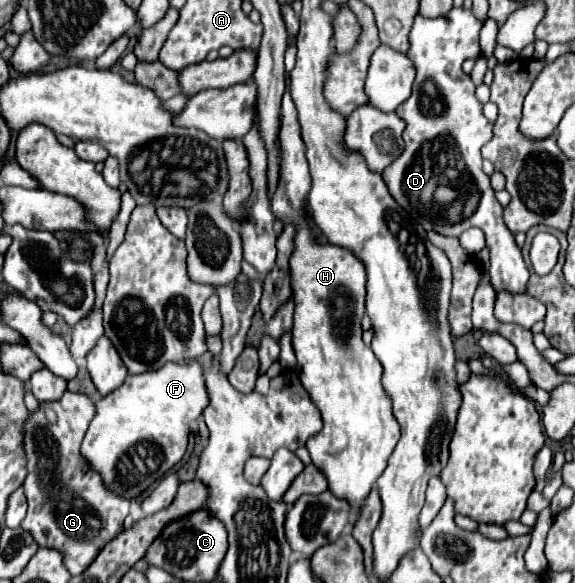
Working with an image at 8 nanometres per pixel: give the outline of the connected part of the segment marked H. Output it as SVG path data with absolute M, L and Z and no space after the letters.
M288 91L282 99L280 133L282 171L272 197L272 213L298 227L294 239L296 249L290 257L292 293L296 301L292 345L298 359L300 381L318 405L324 421L322 431L306 443L306 449L310 451L312 463L328 479L328 489L350 503L354 523L364 507L366 495L370 495L378 475L386 469L388 457L400 439L400 427L382 387L382 365L374 357L374 351L362 341L362 317L366 315L364 265L346 249L316 243L314 231L310 223L306 223L308 219L302 209L310 191L310 173L296 121L296 107Z

